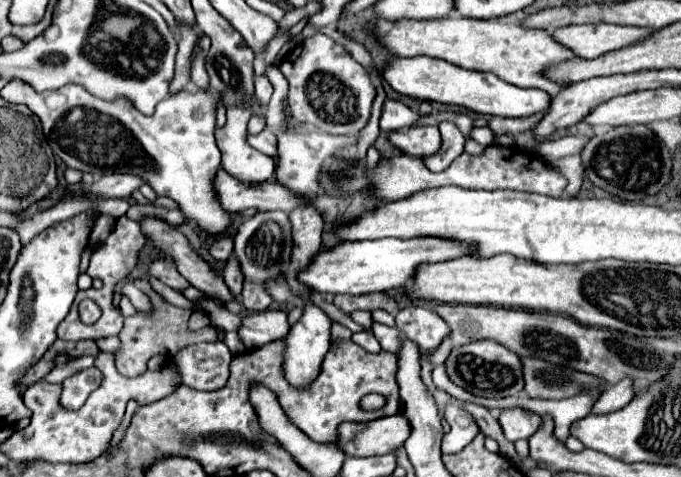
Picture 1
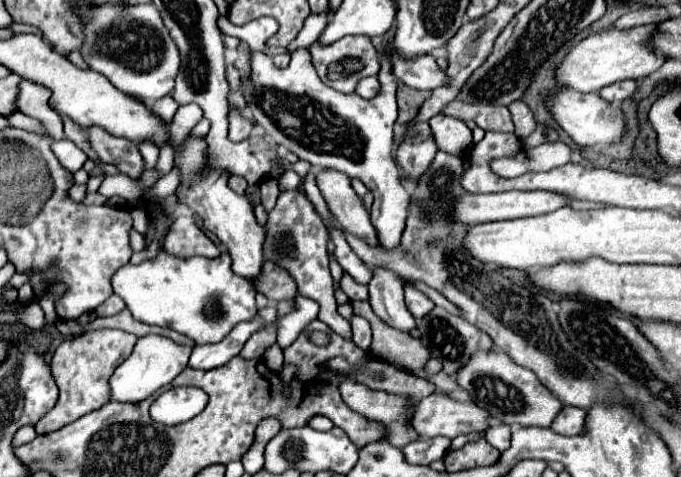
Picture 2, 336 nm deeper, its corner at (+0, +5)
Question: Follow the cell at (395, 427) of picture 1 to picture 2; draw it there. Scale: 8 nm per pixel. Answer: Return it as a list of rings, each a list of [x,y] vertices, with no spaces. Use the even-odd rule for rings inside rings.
[[[434,392],[416,404],[410,426],[420,438],[456,438],[468,432],[484,432],[488,428],[488,416],[490,414],[480,410],[474,402],[456,402],[442,392]]]

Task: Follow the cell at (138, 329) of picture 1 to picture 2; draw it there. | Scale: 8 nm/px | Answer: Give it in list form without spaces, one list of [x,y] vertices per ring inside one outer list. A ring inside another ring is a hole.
[[[112,294],[102,306],[96,308],[96,314],[98,314],[98,316],[112,316],[112,314],[118,314],[120,310],[124,310],[124,308],[126,308],[124,302],[122,302],[116,294]]]

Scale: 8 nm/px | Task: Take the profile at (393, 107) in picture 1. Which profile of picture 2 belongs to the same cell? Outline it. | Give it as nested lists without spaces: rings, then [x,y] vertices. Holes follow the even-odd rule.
[[[376,76],[370,78],[362,78],[360,84],[356,86],[356,94],[362,98],[374,98],[380,92],[380,82]]]

